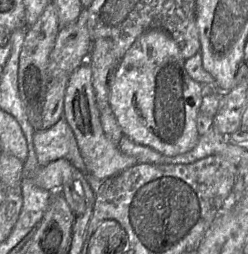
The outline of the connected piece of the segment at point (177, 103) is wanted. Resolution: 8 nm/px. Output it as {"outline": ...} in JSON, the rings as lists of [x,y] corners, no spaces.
{"outline":[[[149,29],[120,61],[110,90],[110,108],[124,136],[174,157],[190,152],[199,142],[197,118],[203,97],[203,85],[188,75],[178,44],[166,31]]]}

